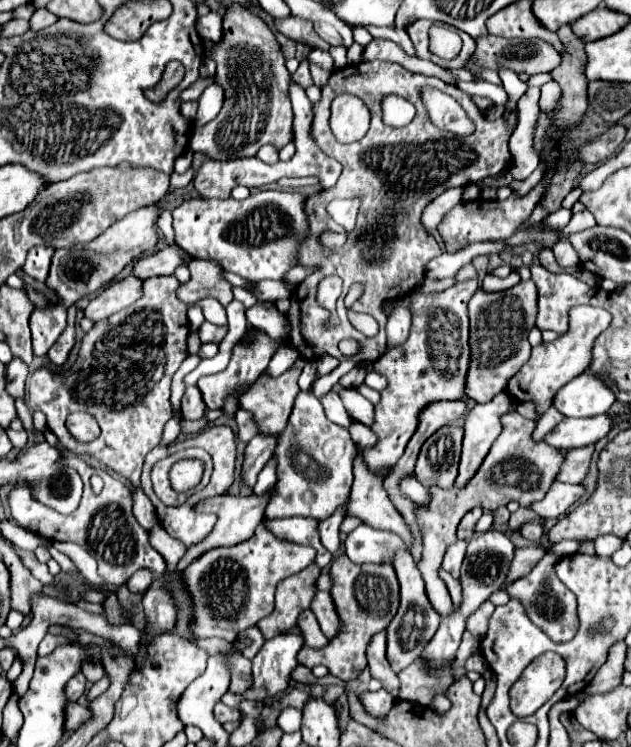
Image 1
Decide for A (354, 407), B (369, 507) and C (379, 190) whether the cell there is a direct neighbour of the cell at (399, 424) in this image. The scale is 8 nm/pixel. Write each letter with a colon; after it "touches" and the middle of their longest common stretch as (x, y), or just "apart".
A: touches (373, 416)
B: touches (367, 468)
C: touches (378, 357)

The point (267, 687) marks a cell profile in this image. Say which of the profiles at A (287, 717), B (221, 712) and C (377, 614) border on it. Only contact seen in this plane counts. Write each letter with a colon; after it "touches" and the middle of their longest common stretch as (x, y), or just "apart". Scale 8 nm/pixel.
A: apart
B: touches (228, 705)
C: touches (297, 654)

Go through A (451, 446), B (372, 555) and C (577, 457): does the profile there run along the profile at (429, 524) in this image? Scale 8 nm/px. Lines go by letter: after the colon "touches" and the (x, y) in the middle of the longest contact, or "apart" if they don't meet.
A: touches (441, 487)
B: apart
C: touches (560, 465)

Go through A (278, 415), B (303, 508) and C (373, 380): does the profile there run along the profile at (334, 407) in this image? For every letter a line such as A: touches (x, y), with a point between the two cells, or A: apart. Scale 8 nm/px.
A: apart
B: touches (329, 418)
C: apart

